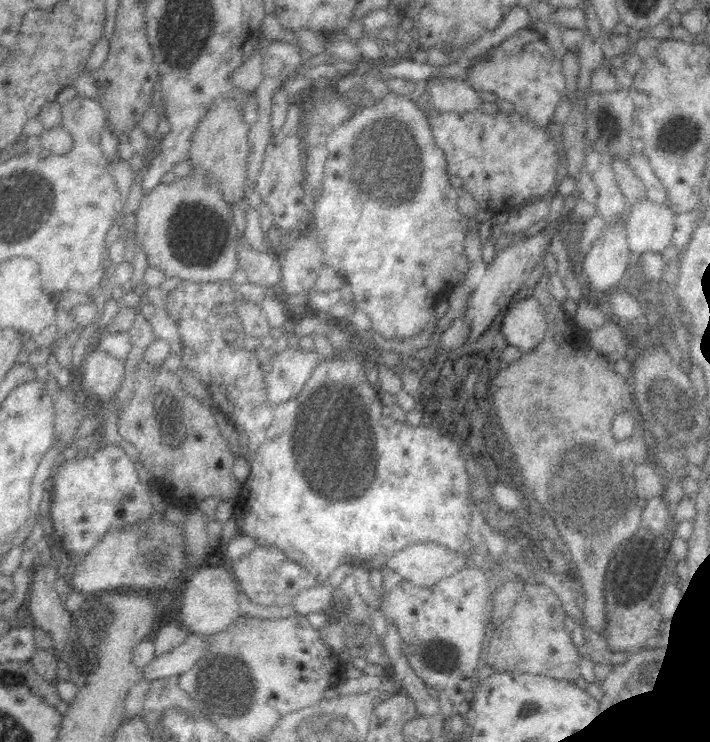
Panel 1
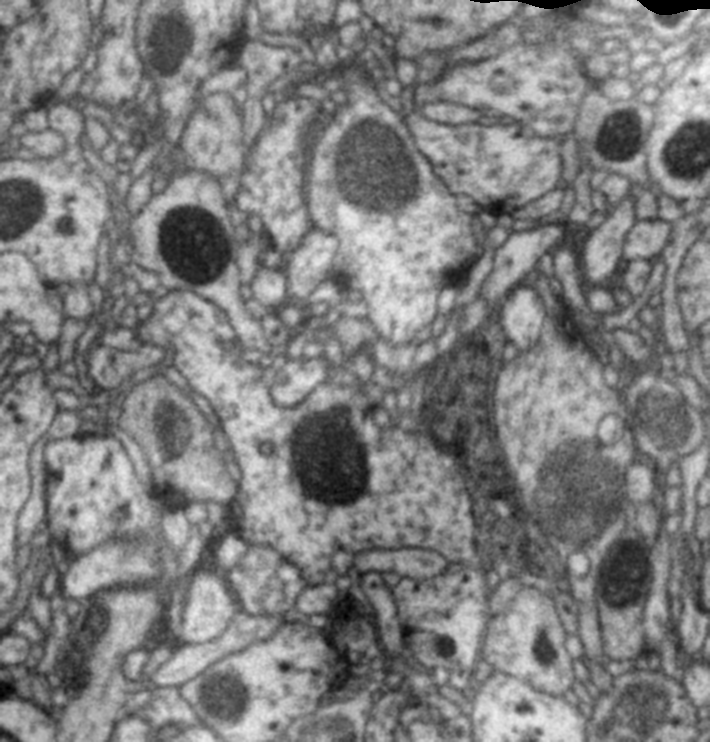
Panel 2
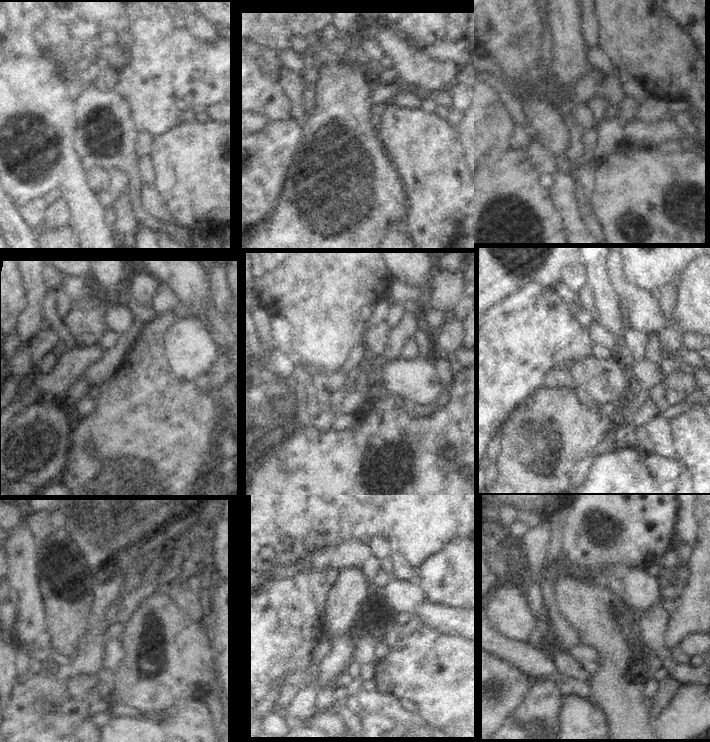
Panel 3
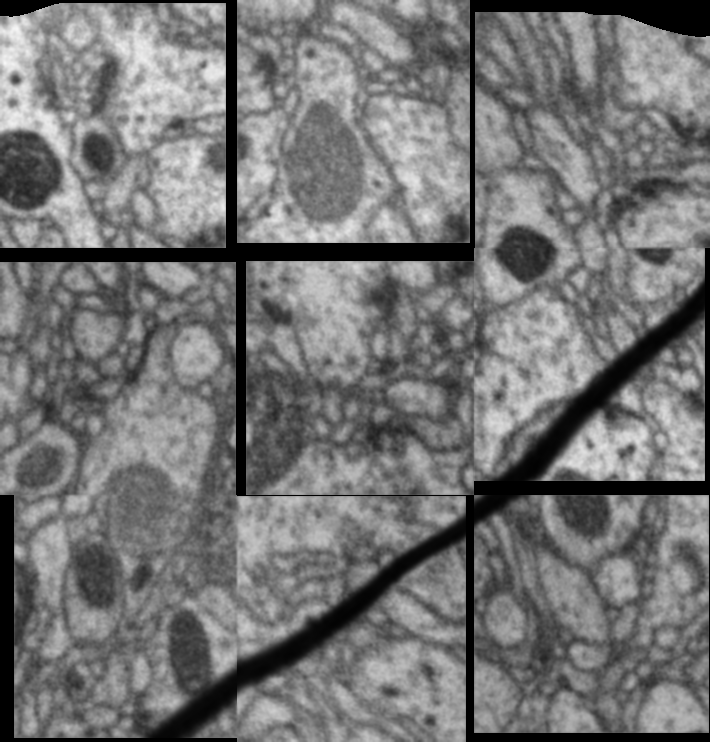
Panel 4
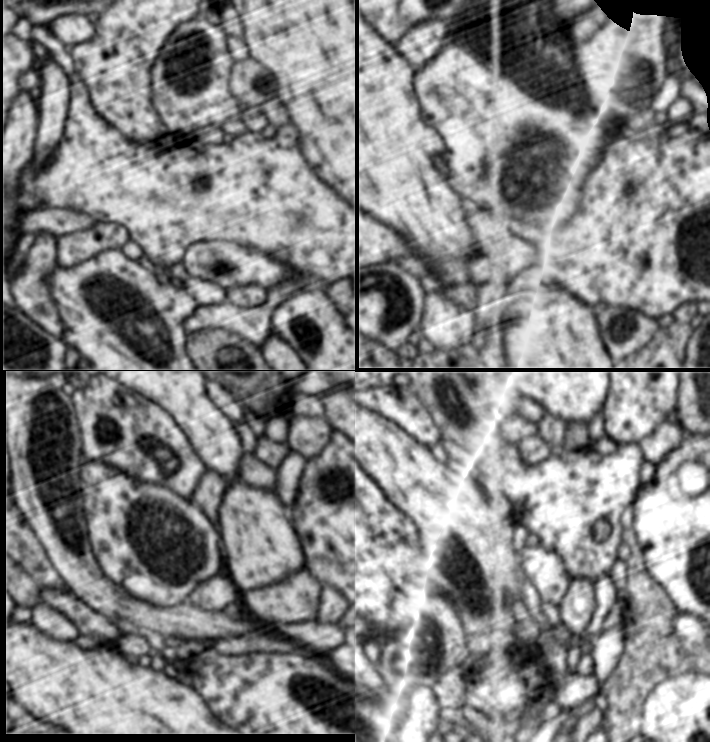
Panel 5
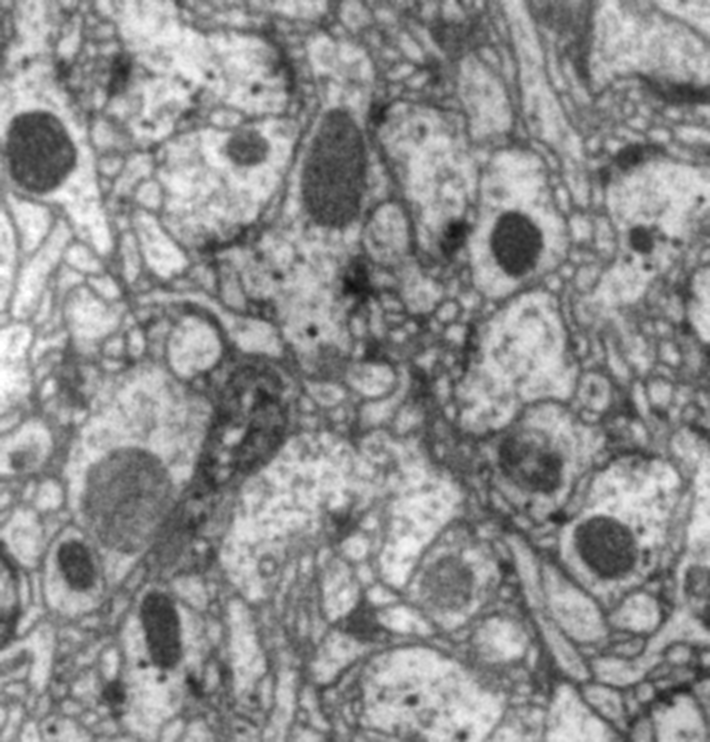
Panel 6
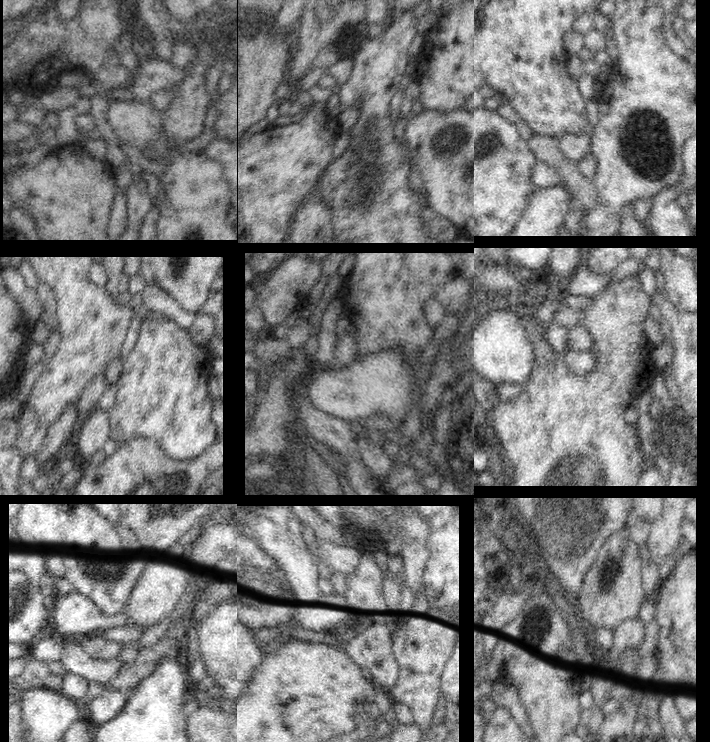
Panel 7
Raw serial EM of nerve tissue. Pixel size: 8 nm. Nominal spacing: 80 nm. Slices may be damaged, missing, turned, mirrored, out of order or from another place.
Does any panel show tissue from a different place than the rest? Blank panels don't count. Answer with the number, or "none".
5

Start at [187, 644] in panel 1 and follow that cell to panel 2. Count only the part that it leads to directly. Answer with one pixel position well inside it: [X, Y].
[188, 662]

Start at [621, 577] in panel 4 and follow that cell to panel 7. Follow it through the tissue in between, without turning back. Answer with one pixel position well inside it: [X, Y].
[73, 616]

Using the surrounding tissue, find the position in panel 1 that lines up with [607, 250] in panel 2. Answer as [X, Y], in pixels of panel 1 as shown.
[609, 250]

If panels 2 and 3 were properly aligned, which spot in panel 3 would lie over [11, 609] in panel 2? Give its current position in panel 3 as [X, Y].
[701, 606]

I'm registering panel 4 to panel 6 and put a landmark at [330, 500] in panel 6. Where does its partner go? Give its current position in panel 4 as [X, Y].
[340, 514]

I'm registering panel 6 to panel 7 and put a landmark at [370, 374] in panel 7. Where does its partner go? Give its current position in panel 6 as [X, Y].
[336, 363]

